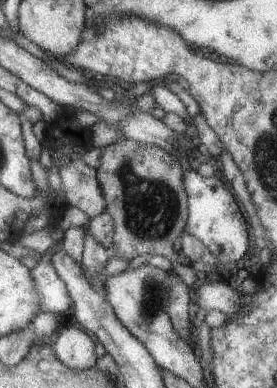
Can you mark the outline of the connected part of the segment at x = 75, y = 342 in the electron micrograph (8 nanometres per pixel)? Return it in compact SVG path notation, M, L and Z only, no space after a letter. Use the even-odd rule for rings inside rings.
M64 328L50 343L56 358L71 369L97 366L96 344L86 332L78 328Z

